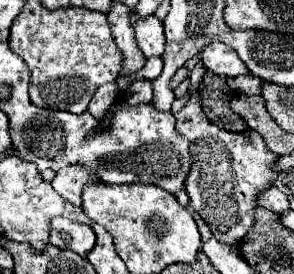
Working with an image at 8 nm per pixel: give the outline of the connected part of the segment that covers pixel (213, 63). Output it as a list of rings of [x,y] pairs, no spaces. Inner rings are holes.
[[[212,42],[208,44],[202,52],[200,58],[204,62],[204,66],[218,74],[218,76],[228,76],[228,78],[236,78],[236,76],[246,76],[250,74],[250,70],[246,68],[246,64],[238,58],[236,52],[232,52],[232,48],[228,48],[226,44],[220,42]]]

